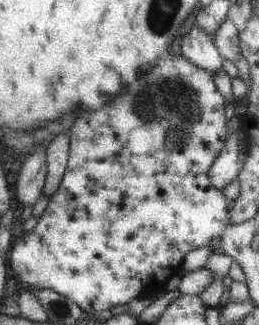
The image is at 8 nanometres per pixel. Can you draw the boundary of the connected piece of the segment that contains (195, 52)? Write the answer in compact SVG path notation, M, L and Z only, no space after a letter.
M197 23L182 40L182 51L193 64L209 70L217 76L217 72L223 69L224 56L221 55L216 44L216 36L211 36L207 30L203 30Z

